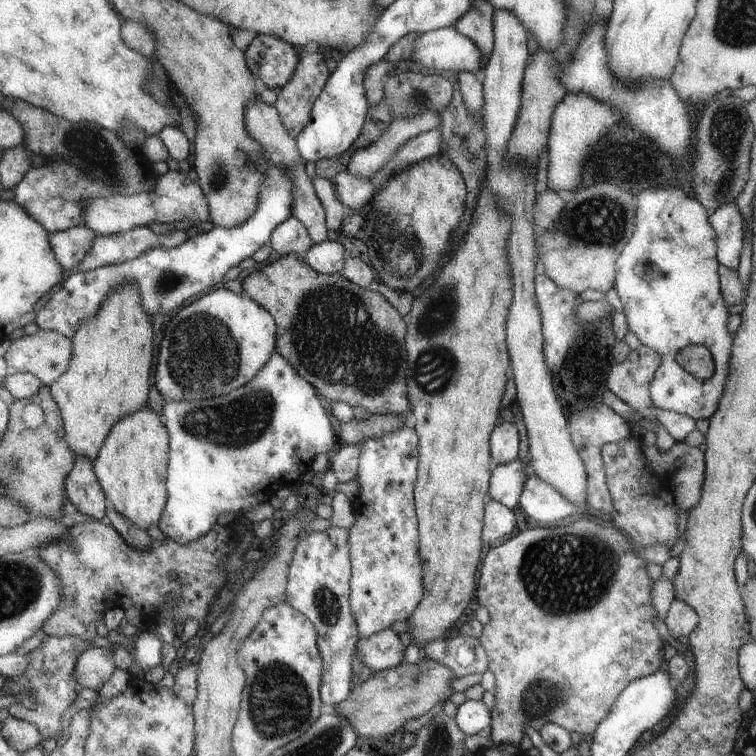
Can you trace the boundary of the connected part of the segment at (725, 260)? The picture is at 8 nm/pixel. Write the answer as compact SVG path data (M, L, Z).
M730 202L726 206L720 206L720 209L711 212L711 226L716 230L718 239L718 262L719 265L726 266L730 270L737 271L740 263L743 244L743 218L740 208L736 202Z

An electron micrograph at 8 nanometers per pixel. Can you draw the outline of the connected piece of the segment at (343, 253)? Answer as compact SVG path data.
M333 236L322 243L314 244L312 249L301 257L314 271L321 274L335 274L344 269L348 251L342 242Z

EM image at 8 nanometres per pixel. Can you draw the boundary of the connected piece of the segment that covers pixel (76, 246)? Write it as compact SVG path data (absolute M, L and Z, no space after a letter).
M74 226L71 230L52 233L51 242L60 264L71 273L78 270L78 264L94 248L98 236L92 228Z

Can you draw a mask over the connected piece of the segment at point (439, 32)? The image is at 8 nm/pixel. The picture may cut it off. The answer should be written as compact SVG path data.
M454 26L420 33L414 40L411 60L426 70L469 71L477 75L488 63L480 48Z

